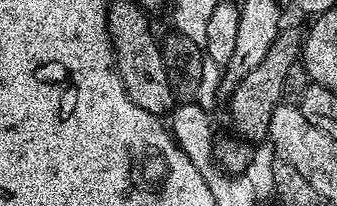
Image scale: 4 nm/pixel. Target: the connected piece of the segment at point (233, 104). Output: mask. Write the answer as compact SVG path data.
M283 26L278 32L276 41L272 41L272 49L264 56L264 61L252 69L239 83L235 83L233 91L229 92L230 99L230 123L234 126L233 134L246 141L262 141L270 134L270 121L272 113L283 102L284 77L286 71L296 62L299 62L302 53L302 41L304 35L300 30Z

